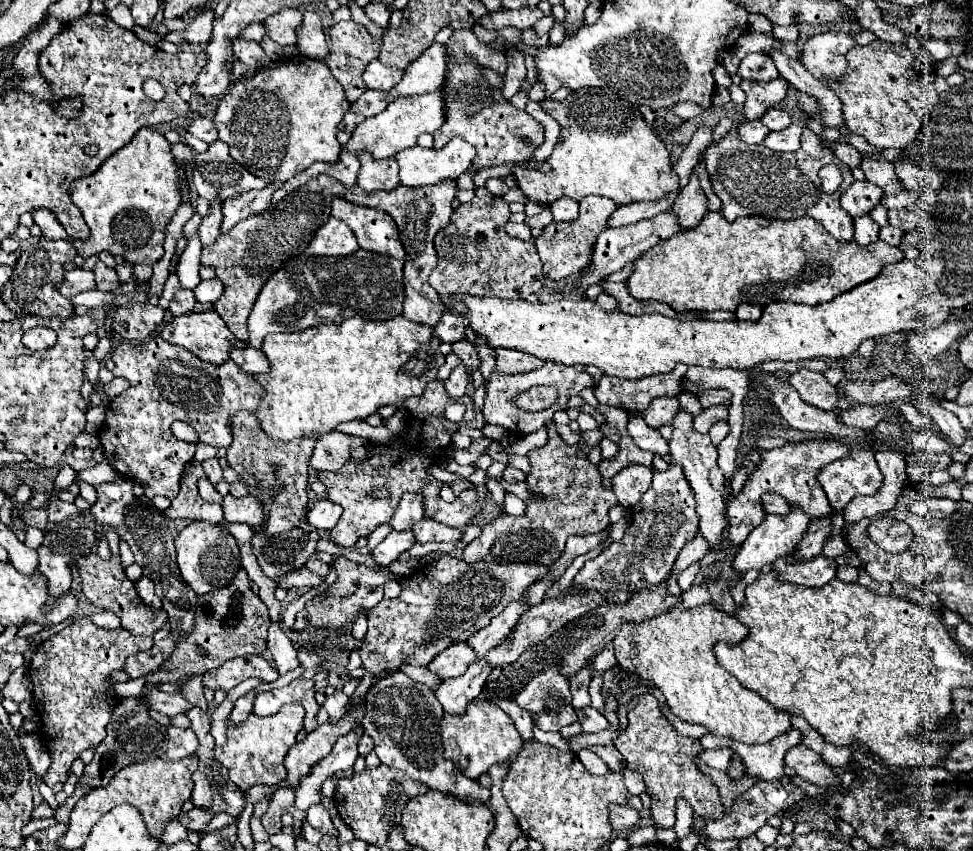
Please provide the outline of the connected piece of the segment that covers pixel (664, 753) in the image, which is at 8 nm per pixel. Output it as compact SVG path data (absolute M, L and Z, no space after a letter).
M652 694L638 696L638 704L628 712L628 728L622 736L614 740L614 746L624 756L626 766L642 774L646 792L652 798L650 812L656 826L674 826L676 798L686 798L694 808L694 816L706 816L712 820L718 820L722 816L724 806L720 802L716 784L694 762L694 758L698 758L698 754L704 750L700 740L680 736L664 718L664 714L658 708L658 700Z

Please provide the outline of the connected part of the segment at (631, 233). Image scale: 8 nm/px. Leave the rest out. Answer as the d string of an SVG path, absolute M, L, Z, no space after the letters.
M666 210L666 212L660 212L658 216L650 218L650 220L642 220L638 224L632 224L632 226L622 226L622 228L612 228L612 230L604 230L600 236L598 236L598 242L594 246L594 254L592 254L592 264L586 268L582 280L580 280L580 286L578 286L578 292L586 292L586 288L590 284L596 284L600 280L604 280L608 274L620 270L626 262L632 262L636 260L642 252L646 252L648 248L652 248L654 244L660 244L664 240L668 240L670 236L678 234L680 228L678 228L678 218L674 218L674 212Z

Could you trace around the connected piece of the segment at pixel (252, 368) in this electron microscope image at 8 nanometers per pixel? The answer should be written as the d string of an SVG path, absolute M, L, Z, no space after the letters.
M252 346L248 348L234 348L230 352L230 358L248 374L262 374L270 372L270 362L266 360L266 354L262 350L254 350Z

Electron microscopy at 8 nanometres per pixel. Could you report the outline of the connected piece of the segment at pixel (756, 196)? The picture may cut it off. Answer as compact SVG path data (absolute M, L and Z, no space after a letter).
M736 126L722 138L720 144L706 150L706 170L714 188L714 194L722 202L722 216L734 222L740 216L764 216L764 218L800 218L810 216L818 220L836 240L848 242L854 236L852 216L840 206L840 192L854 182L852 172L844 170L844 184L832 194L822 192L818 170L824 164L842 164L834 152L822 148L820 138L806 128L802 132L802 148L798 152L774 152L762 144L750 148L738 138Z

